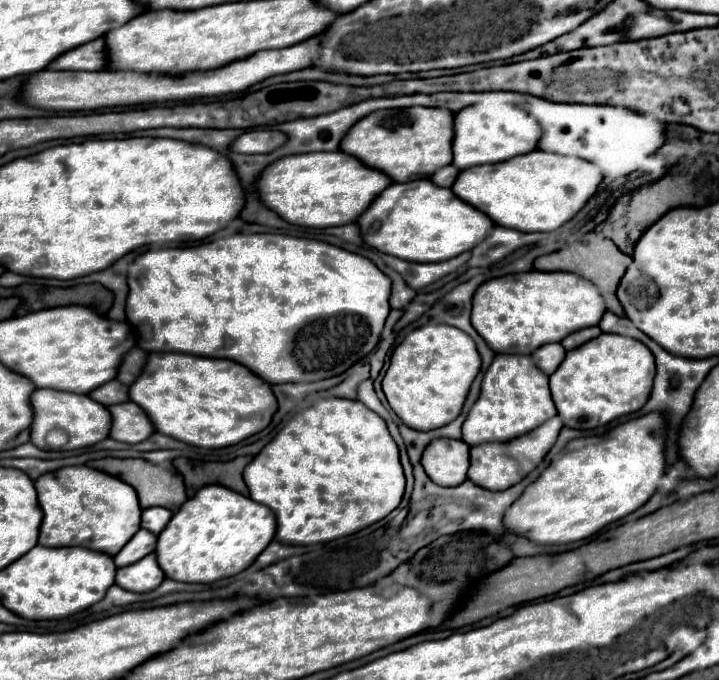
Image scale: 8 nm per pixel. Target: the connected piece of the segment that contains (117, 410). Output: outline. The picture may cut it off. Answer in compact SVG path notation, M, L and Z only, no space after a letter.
M124 402L120 406L108 408L112 414L110 438L126 444L138 444L154 434L154 426L148 414L134 402Z

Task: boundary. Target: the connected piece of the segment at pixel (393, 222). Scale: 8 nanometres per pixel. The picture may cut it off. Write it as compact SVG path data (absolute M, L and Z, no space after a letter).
M430 180L390 184L384 194L360 216L358 226L368 246L396 258L420 263L456 258L484 242L494 228L492 220L484 212L460 200L450 188L440 188Z

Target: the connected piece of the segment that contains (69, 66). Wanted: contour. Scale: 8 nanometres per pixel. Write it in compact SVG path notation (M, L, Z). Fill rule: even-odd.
M104 38L96 42L86 42L68 54L60 54L54 62L48 64L50 70L102 70L104 68Z

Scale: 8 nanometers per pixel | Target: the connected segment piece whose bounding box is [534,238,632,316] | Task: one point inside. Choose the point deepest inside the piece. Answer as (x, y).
(599, 261)

